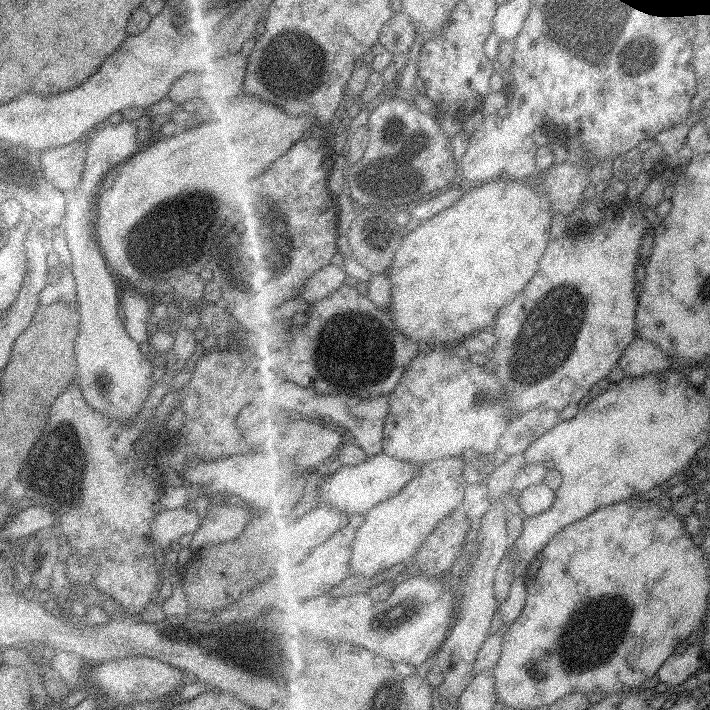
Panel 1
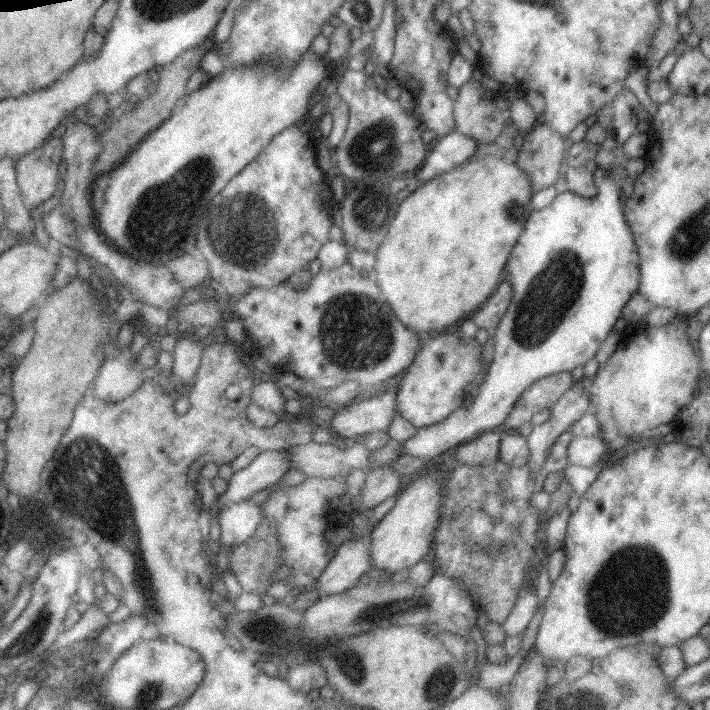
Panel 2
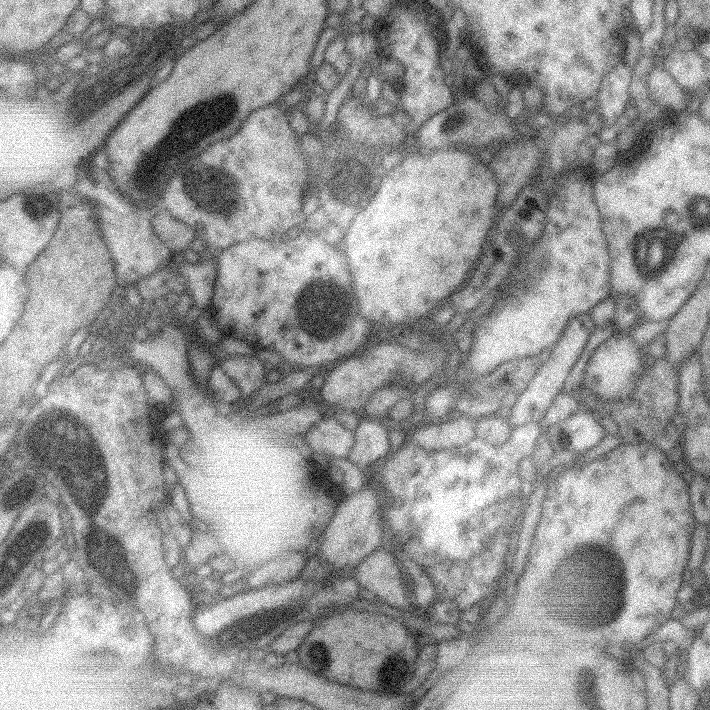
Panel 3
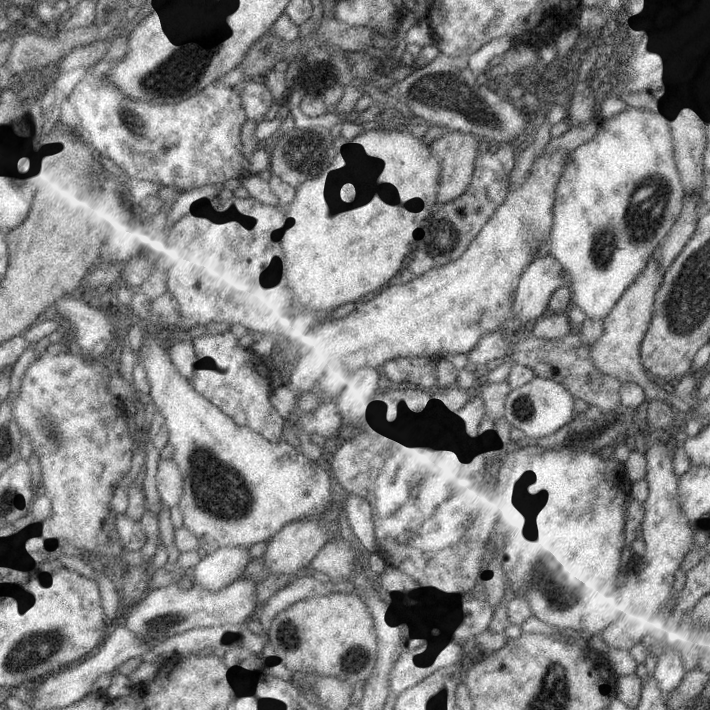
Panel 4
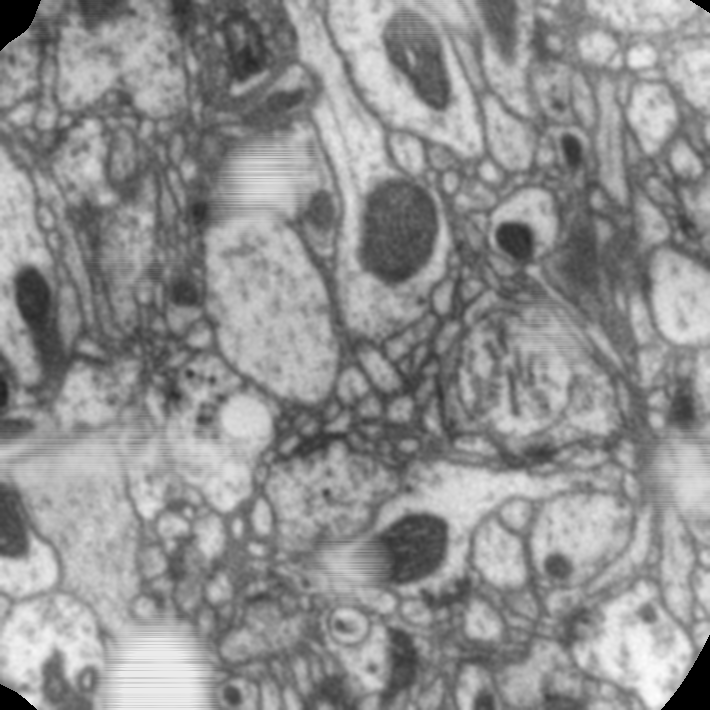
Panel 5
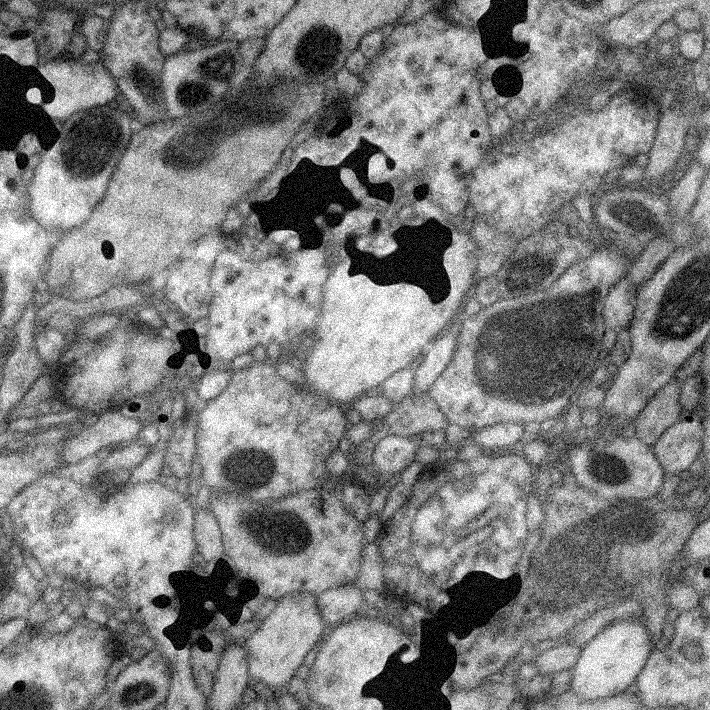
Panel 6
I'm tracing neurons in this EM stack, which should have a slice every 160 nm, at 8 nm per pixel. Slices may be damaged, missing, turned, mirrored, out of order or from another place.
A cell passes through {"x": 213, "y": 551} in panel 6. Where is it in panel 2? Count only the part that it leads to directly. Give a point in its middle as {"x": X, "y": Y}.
{"x": 238, "y": 522}

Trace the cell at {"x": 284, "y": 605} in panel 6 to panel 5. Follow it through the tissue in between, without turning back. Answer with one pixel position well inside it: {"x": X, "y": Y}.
{"x": 499, "y": 552}

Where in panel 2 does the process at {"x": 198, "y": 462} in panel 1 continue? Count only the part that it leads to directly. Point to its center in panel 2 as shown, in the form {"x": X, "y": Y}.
{"x": 313, "y": 459}

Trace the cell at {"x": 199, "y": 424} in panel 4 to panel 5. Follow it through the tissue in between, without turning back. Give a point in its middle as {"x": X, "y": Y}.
{"x": 417, "y": 544}

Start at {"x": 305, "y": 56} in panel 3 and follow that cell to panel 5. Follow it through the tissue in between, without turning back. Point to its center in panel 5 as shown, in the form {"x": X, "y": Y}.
{"x": 6, "y": 248}

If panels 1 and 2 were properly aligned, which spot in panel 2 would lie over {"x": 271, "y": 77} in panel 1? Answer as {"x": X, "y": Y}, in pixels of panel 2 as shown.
{"x": 249, "y": 70}

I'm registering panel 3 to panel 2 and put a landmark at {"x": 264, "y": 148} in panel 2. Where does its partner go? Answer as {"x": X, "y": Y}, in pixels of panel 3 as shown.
{"x": 255, "y": 118}

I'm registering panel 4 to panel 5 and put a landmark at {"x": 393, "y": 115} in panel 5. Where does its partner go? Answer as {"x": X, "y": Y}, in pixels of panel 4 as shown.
{"x": 563, "y": 242}

